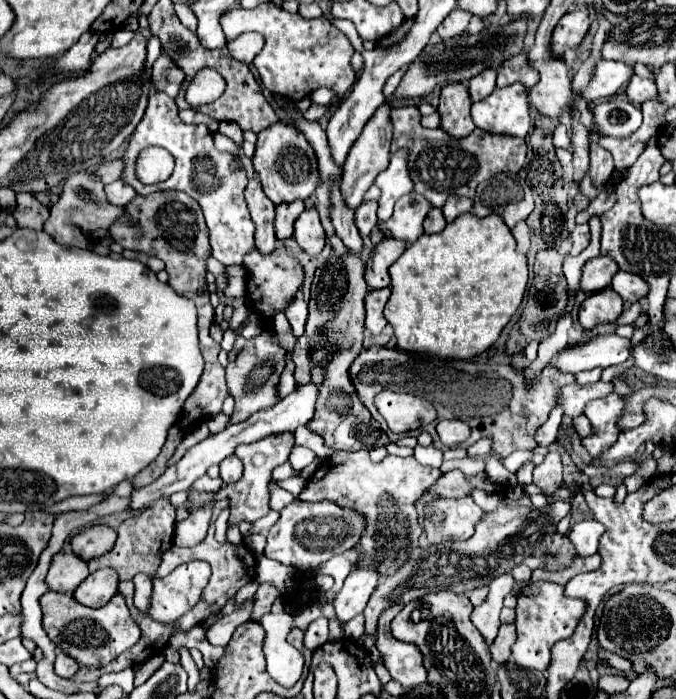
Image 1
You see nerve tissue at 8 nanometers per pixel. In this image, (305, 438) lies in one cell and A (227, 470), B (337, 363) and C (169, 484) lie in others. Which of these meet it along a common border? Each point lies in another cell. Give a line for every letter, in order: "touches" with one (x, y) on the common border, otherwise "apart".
A: apart
B: touches (319, 436)
C: touches (299, 427)

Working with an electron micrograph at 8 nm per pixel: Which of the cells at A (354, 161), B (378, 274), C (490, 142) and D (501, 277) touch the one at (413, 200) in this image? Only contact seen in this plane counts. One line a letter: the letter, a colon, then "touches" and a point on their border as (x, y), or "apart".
A: apart
B: touches (397, 238)
C: touches (424, 197)
D: touches (415, 239)

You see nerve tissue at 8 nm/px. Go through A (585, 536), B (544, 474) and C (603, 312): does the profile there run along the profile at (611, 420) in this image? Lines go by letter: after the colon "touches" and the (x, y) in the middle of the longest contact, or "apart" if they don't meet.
A: apart
B: apart
C: apart

